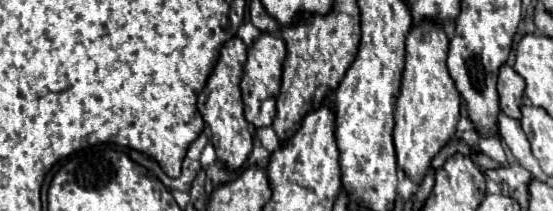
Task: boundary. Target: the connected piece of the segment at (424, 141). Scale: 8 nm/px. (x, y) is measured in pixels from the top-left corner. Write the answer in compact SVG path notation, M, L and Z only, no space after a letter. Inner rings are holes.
M424 20L410 28L406 38L406 66L402 72L402 86L394 112L394 148L398 166L416 184L424 178L432 158L440 152L440 148L452 140L460 116L462 96L448 74L446 54L448 38L442 26Z

